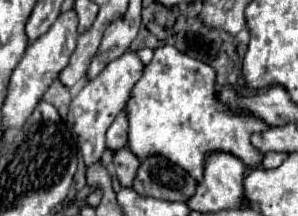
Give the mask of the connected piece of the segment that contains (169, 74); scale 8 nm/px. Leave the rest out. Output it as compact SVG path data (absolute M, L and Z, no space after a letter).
M163 45L153 51L151 63L143 67L139 81L131 89L125 115L129 121L129 149L139 159L151 155L167 157L187 169L197 181L203 179L205 157L215 151L231 153L251 169L263 161L263 153L259 153L249 139L253 133L267 131L269 125L255 121L255 117L243 117L243 113L227 113L227 109L215 101L215 69L179 53L173 45Z

